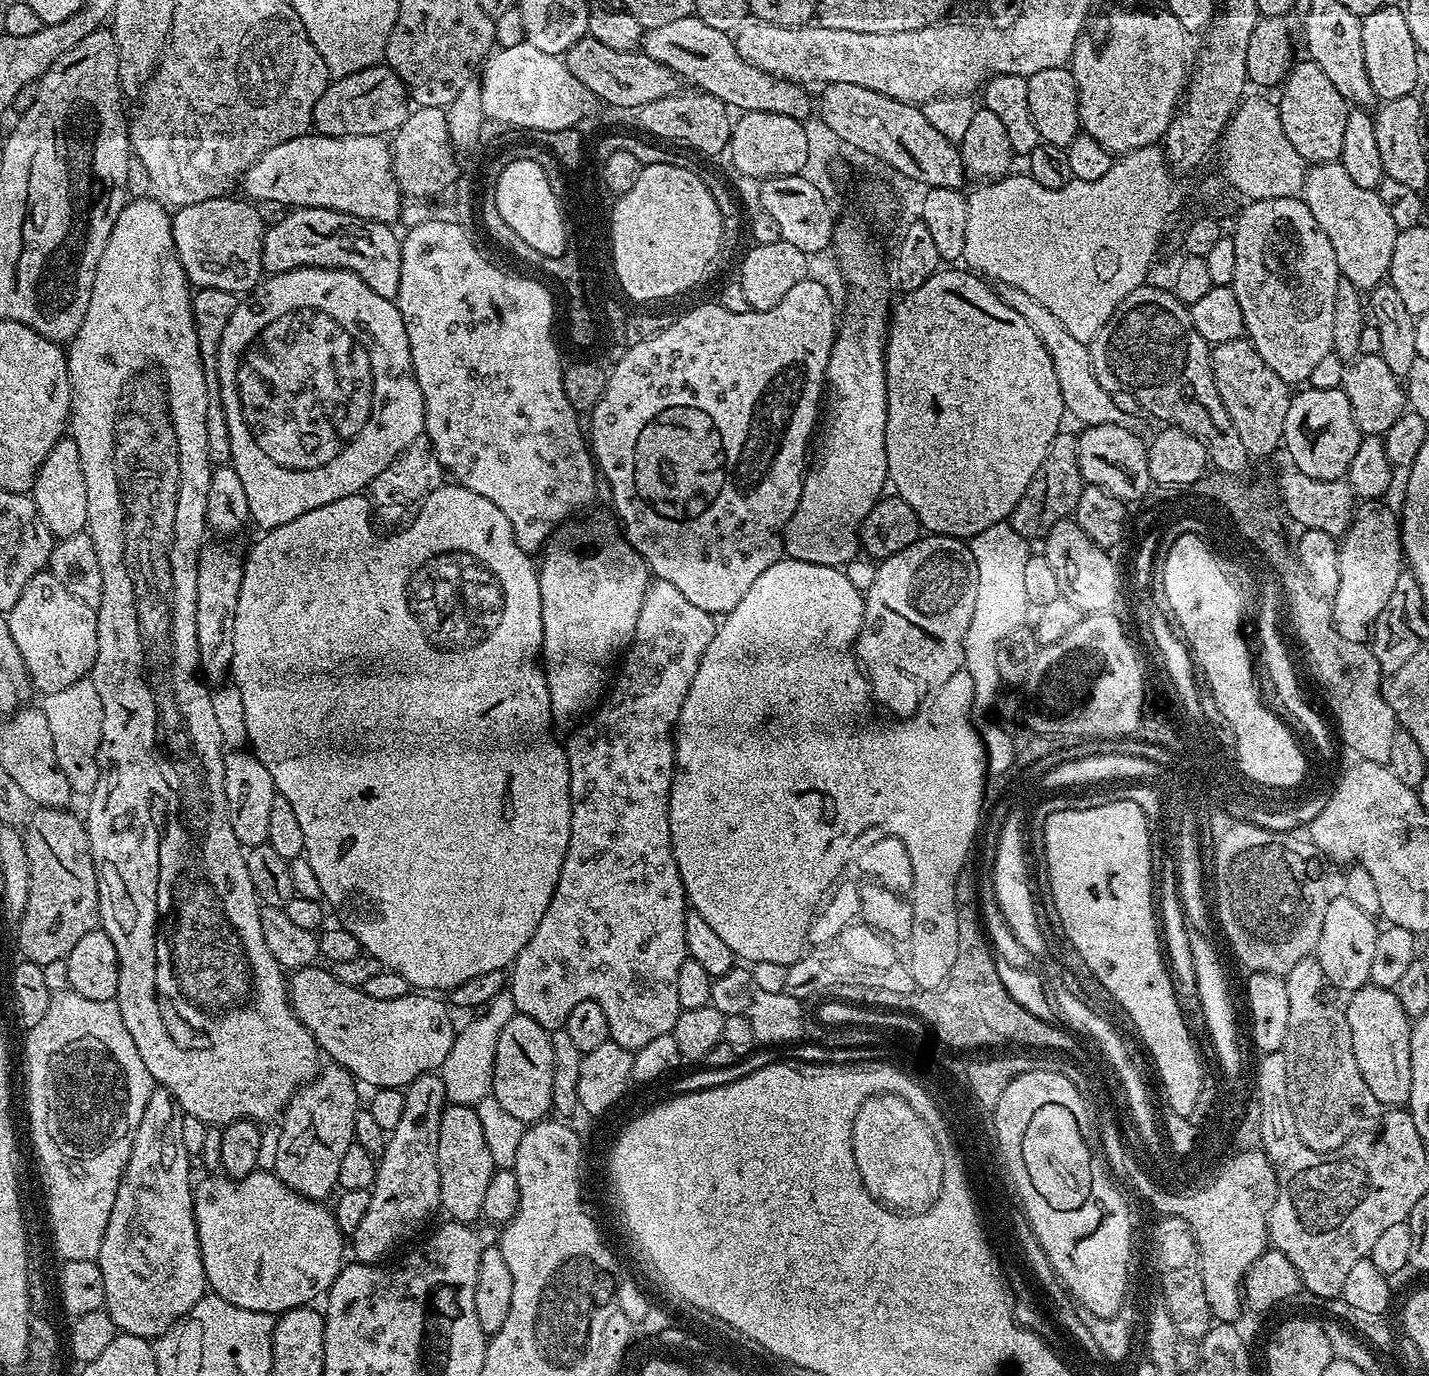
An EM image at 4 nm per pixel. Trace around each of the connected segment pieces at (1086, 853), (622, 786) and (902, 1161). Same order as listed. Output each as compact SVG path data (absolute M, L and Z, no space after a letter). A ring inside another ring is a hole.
M1110 801L1104 805L1096 805L1093 808L1080 807L1058 810L1046 818L1045 824L1045 860L1048 863L1048 872L1046 875L1047 887L1052 889L1052 906L1058 910L1058 918L1060 919L1060 930L1063 939L1076 941L1077 947L1084 951L1084 961L1092 964L1096 978L1103 983L1108 983L1108 989L1117 996L1119 1004L1124 1004L1127 1013L1132 1012L1129 1016L1130 1022L1134 1022L1136 1034L1140 1038L1141 1045L1152 1055L1152 1060L1156 1063L1156 1072L1160 1075L1160 1084L1164 1087L1163 1099L1168 1102L1173 1117L1188 1118L1192 1115L1192 1111L1198 1105L1199 1094L1203 1090L1206 1083L1206 1075L1204 1076L1204 1068L1202 1057L1197 1051L1196 1043L1192 1040L1190 1030L1186 1030L1186 1022L1177 1013L1176 1008L1172 1004L1174 997L1174 986L1164 980L1164 972L1159 972L1158 968L1162 961L1156 957L1156 939L1150 938L1150 933L1158 927L1158 912L1154 907L1154 869L1152 867L1151 854L1151 834L1149 832L1150 823L1146 814L1142 810L1142 806L1136 802L1130 801Z
M653 579L646 590L646 598L642 598L642 610L638 610L638 626L632 635L631 644L623 653L622 663L614 676L614 683L607 689L599 707L567 733L566 751L570 770L572 817L566 858L562 862L562 874L558 874L558 886L550 898L550 906L546 906L546 914L542 914L542 922L538 922L538 930L534 930L534 938L530 938L526 946L522 946L515 964L510 968L510 991L516 1011L519 1015L534 1018L538 1026L549 1030L563 1029L566 1018L570 1018L570 1010L574 1010L578 1002L593 1000L598 1002L598 1006L602 1006L602 1011L606 1013L611 1040L618 1042L618 1046L635 1050L646 1046L646 1042L654 1038L662 1038L662 1034L672 1032L675 1023L678 1022L682 1011L678 1002L678 969L682 967L684 960L689 959L686 946L686 914L690 910L690 905L688 897L684 894L682 878L678 874L678 862L674 862L674 850L670 842L668 799L672 773L676 770L674 729L678 714L682 710L682 702L686 702L690 682L694 682L694 674L698 674L698 662L702 662L702 654L706 654L706 646L710 646L710 638L714 638L716 626L717 621L713 613L694 606L694 602L688 601L675 586L670 586L670 582Z
M880 1093L862 1104L852 1127L852 1149L867 1192L880 1203L915 1214L939 1198L945 1170L940 1144L929 1124L902 1097Z

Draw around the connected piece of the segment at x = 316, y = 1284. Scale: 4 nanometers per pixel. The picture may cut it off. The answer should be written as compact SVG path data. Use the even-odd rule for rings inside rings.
M257 1170L250 1173L241 1180L231 1180L229 1176L217 1174L217 1176L208 1176L204 1181L195 1185L192 1194L192 1209L196 1219L196 1229L198 1230L198 1246L202 1254L202 1266L206 1270L208 1279L208 1288L217 1296L221 1296L226 1302L230 1302L235 1308L242 1310L254 1310L255 1312L270 1312L279 1314L288 1312L292 1308L302 1308L316 1302L316 1299L323 1297L331 1288L332 1283L338 1278L341 1268L346 1263L346 1237L341 1232L336 1221L333 1209L325 1206L323 1203L306 1200L298 1195L294 1190L290 1190L285 1184L276 1177L275 1171Z

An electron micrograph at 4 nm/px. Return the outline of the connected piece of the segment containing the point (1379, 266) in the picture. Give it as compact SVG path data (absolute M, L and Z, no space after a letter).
M1339 162L1314 164L1304 173L1302 199L1310 206L1314 222L1322 226L1322 234L1330 238L1341 277L1349 279L1359 290L1371 290L1385 283L1398 230L1375 190L1350 182L1350 174Z

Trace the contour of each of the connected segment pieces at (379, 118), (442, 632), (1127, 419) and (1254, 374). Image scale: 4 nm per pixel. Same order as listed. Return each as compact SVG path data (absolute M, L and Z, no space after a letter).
M384 62L371 64L368 68L358 70L349 76L333 79L327 90L318 98L312 115L312 128L321 136L382 136L400 131L402 122L408 120L410 99L405 84L394 69Z
M439 548L430 555L444 560L444 576L436 576L436 580L444 580L444 584L434 584L432 594L422 600L430 620L414 621L418 602L412 600L408 579L405 578L404 608L408 608L408 617L413 620L414 627L420 628L420 636L424 636L424 644L428 644L432 652L461 656L464 652L484 648L484 644L496 636L496 628L500 628L500 620L504 620L504 612L508 612L508 591L504 589L504 580L500 580L496 568L492 568L484 556L468 552L468 548Z
M997 283L994 291L1002 302L1006 302L1006 306L1010 306L1010 310L1015 310L1024 321L1030 322L1030 330L1034 330L1042 346L1046 346L1046 354L1050 354L1050 362L1054 362L1054 374L1058 377L1058 390L1062 390L1064 410L1069 417L1073 416L1080 426L1090 428L1103 424L1113 424L1130 429L1137 427L1137 417L1122 414L1122 410L1114 406L1112 393L1100 385L1098 378L1094 378L1092 359L1088 353L1089 345L1083 340L1074 338L1074 334L1066 330L1062 318L1057 318L1046 306L1042 306L1042 302L1038 302L1024 290L1018 290L1018 286Z
M1246 338L1215 345L1212 369L1222 406L1226 406L1226 414L1230 414L1230 422L1234 422L1234 430L1238 430L1249 457L1268 456L1276 447L1279 449L1284 439L1286 410L1290 410L1293 397L1290 385L1262 362L1256 347Z

